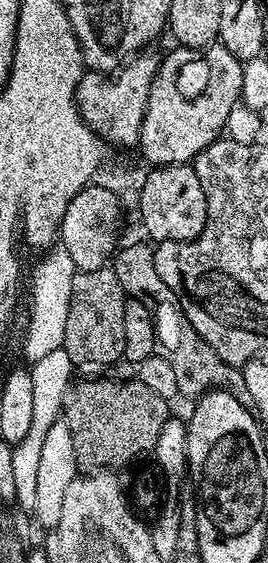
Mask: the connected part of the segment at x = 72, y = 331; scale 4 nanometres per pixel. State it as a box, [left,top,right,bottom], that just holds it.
[63,266,126,366]

